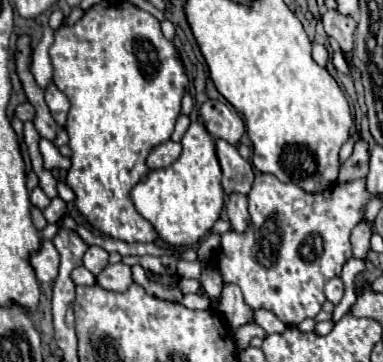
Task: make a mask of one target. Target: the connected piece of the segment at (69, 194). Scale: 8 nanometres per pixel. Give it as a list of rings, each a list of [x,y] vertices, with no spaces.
[[[53,169],[52,174],[57,180],[57,191],[58,196],[64,200],[66,203],[74,202],[75,194],[73,191],[65,184],[64,180],[60,177],[59,170]]]

